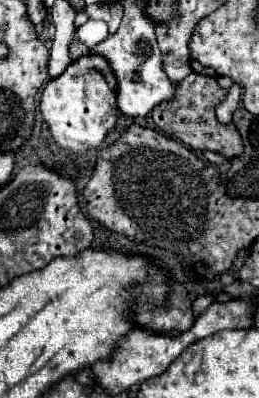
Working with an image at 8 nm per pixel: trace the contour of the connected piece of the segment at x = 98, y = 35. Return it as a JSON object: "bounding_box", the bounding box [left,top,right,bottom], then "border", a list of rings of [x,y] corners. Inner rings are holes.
{"bounding_box":[76,20,108,48],"border":[[[88,20],[84,26],[76,30],[76,34],[80,36],[82,44],[88,44],[88,48],[94,48],[94,44],[98,44],[108,36],[108,24],[102,20]]]}

